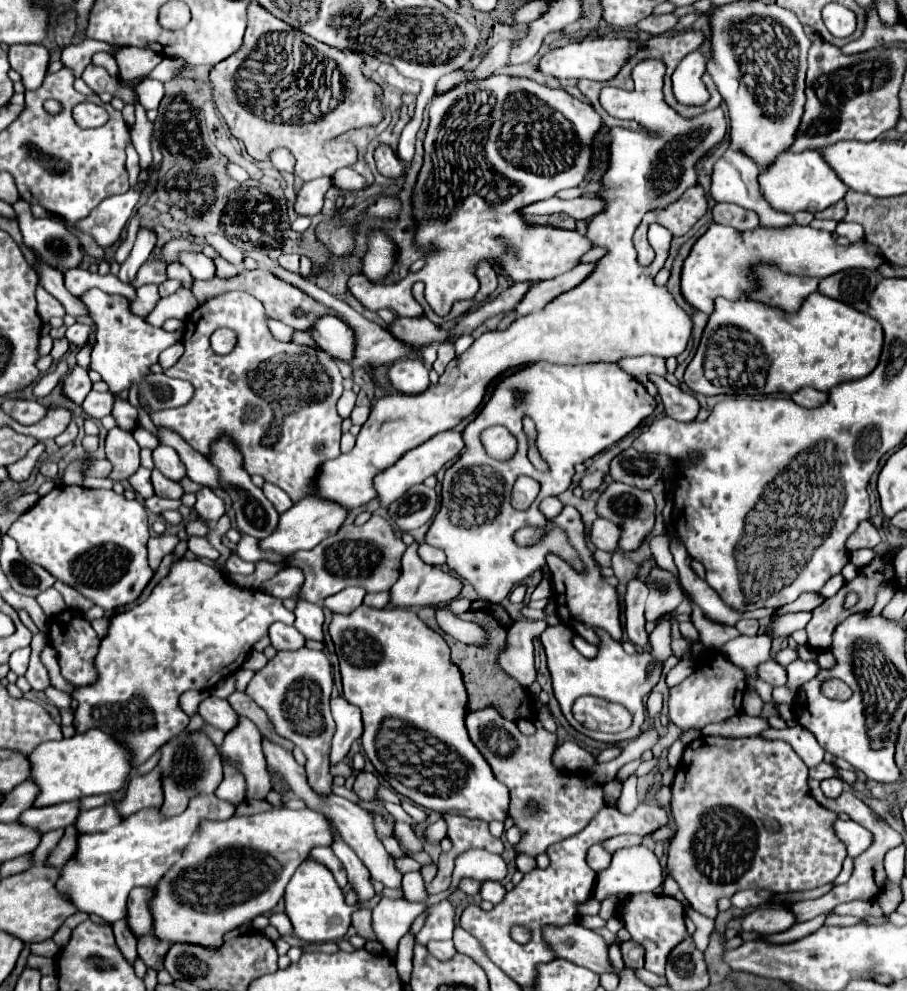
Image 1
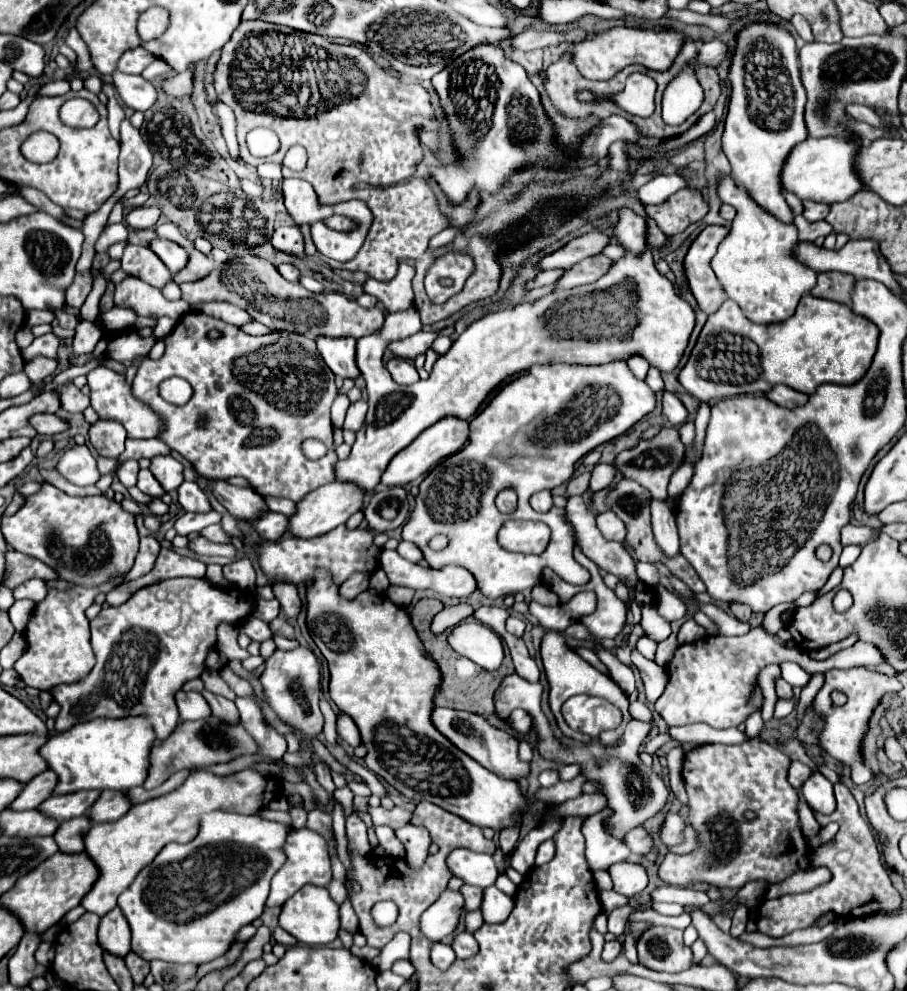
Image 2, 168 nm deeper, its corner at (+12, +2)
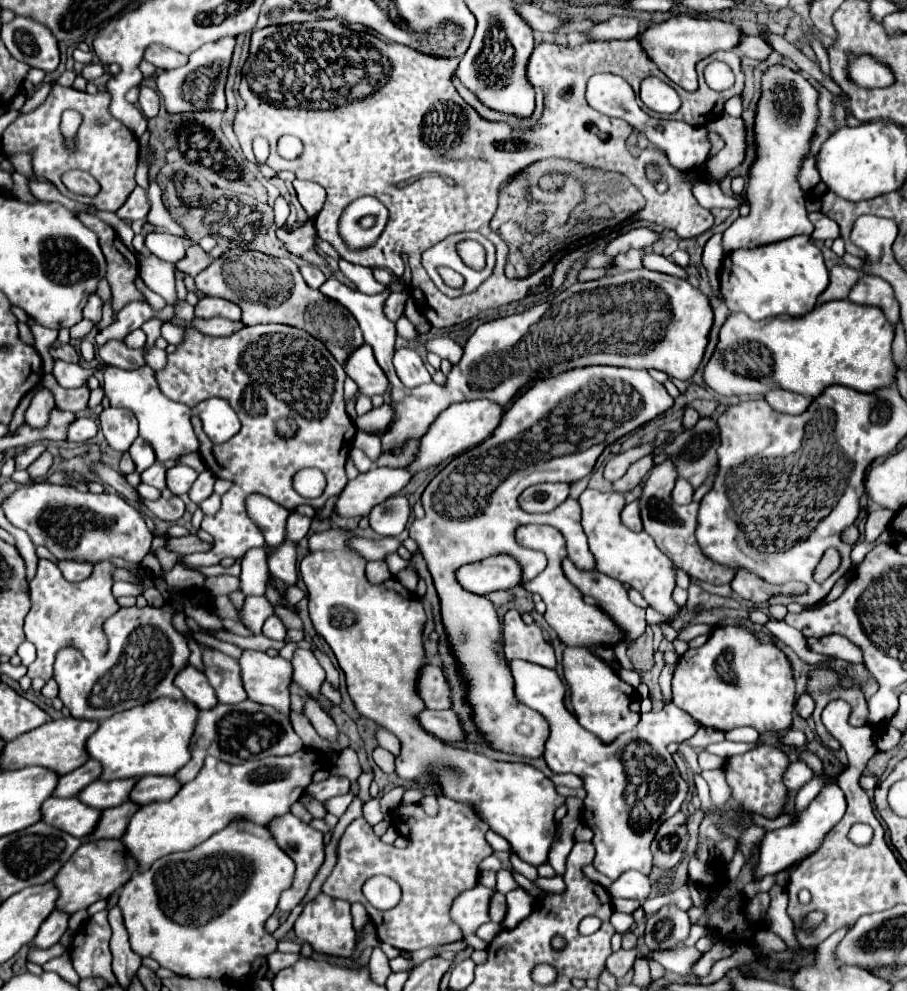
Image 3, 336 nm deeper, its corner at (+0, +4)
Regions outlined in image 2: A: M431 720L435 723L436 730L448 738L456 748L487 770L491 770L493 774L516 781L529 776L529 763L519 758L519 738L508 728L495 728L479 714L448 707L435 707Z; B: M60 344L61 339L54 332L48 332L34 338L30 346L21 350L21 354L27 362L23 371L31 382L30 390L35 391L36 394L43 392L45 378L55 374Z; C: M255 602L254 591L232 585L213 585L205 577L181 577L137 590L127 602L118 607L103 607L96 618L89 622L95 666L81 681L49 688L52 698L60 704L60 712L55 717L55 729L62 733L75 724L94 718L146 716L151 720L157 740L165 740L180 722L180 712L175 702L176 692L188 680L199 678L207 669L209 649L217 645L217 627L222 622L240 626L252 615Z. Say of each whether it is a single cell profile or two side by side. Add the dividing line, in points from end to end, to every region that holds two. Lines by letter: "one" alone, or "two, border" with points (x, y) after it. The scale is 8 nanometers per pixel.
A: one
B: two, border (55, 360), (51, 357), (40, 355), (27, 363)
C: one

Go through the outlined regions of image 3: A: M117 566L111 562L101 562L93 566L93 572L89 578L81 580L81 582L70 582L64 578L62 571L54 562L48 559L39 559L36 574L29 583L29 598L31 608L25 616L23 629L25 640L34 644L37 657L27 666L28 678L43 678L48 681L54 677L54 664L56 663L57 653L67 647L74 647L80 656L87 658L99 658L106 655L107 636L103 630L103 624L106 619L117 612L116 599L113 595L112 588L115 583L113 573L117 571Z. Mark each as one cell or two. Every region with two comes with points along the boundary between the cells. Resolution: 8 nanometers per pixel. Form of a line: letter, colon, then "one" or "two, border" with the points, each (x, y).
A: one

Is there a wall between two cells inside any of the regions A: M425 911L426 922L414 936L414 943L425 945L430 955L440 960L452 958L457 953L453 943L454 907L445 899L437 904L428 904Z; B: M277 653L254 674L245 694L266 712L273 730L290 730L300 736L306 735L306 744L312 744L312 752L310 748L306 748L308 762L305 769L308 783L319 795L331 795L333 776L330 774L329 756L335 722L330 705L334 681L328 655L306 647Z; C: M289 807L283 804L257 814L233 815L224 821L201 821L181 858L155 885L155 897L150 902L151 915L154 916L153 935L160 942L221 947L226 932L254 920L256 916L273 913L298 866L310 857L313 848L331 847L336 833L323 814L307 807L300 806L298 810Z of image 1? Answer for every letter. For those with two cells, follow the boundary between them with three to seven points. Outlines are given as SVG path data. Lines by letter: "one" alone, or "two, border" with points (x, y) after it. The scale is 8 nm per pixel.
A: two, border (452, 939), (429, 940), (424, 944)
B: one
C: one

